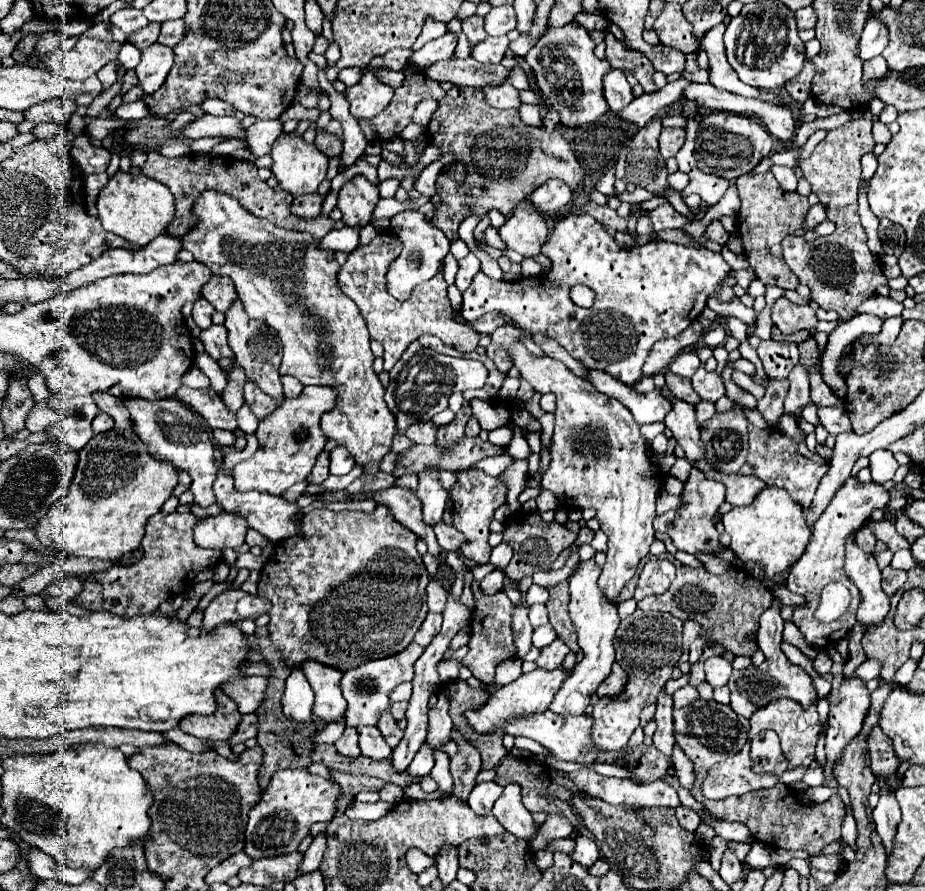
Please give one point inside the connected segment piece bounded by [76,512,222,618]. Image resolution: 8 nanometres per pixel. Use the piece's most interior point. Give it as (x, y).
(172, 559)

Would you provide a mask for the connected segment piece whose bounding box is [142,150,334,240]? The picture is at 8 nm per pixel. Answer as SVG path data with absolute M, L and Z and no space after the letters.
M152 150L152 152L148 152L148 160L146 160L142 172L148 178L154 178L154 180L166 184L170 188L170 192L174 194L174 198L176 198L176 218L174 218L174 222L168 228L168 234L174 236L174 238L180 238L182 234L186 234L186 230L194 224L194 216L190 212L190 206L194 204L194 200L198 198L198 194L204 192L204 190L208 190L208 188L222 190L222 192L234 196L236 200L240 200L240 204L248 212L252 212L252 214L256 214L260 218L270 218L280 228L300 230L300 224L304 224L302 228L308 230L316 240L320 240L328 230L332 230L334 220L330 220L330 218L318 216L316 220L300 222L296 216L292 216L292 212L290 212L292 196L286 194L286 192L282 196L280 196L280 192L274 192L274 188L270 188L264 180L258 178L258 172L256 170L258 168L256 168L254 162L250 162L250 160L238 160L234 156L188 154L188 156L182 156L182 158L164 158L160 152Z

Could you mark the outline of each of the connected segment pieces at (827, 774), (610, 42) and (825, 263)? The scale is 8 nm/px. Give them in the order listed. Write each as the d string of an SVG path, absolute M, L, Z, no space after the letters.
M854 674L850 680L844 680L842 686L838 690L832 690L832 694L828 696L830 700L830 714L828 714L828 736L826 736L826 766L824 766L824 782L834 782L834 768L838 764L838 760L842 758L842 752L846 748L846 744L850 744L858 732L862 730L862 722L866 718L866 712L870 708L870 694L866 692L866 686L862 680L858 680Z
M604 30L604 34L606 34L604 36L604 42L606 42L606 60L610 62L610 66L632 70L634 76L638 78L638 82L642 84L644 92L654 92L656 86L650 80L652 74L654 74L654 66L650 64L650 60L642 52L630 50L610 30Z
M854 118L842 128L830 130L828 136L814 148L814 152L798 162L800 170L804 172L804 178L812 186L812 192L816 192L820 202L828 206L826 214L830 220L836 222L834 234L826 238L816 238L812 242L804 240L804 236L786 236L782 240L784 260L798 276L800 284L806 284L812 290L810 298L816 300L820 308L838 312L842 320L854 318L856 308L866 298L872 298L878 286L888 282L880 268L880 260L868 248L868 236L856 214L856 192L862 174L860 158L874 148L870 130L872 120Z

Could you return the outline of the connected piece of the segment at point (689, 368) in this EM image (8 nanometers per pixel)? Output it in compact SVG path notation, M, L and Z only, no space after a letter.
M682 352L668 368L670 368L670 372L674 372L678 376L692 378L694 372L698 370L698 366L700 366L700 358L696 356L696 352Z

